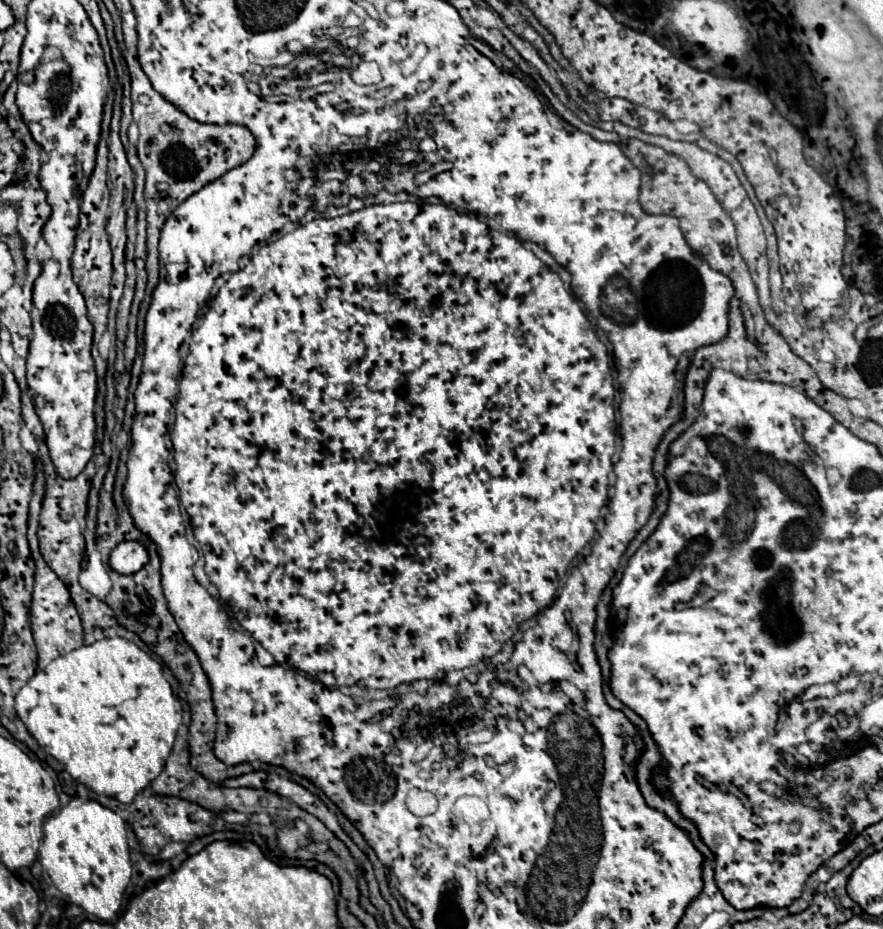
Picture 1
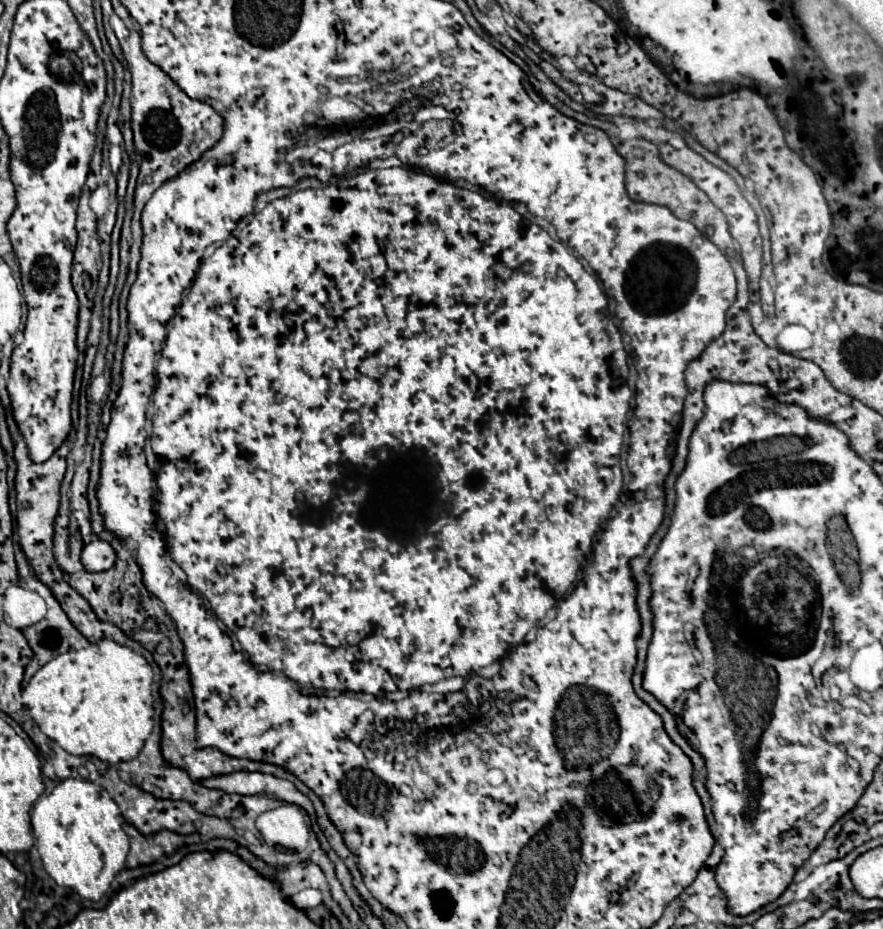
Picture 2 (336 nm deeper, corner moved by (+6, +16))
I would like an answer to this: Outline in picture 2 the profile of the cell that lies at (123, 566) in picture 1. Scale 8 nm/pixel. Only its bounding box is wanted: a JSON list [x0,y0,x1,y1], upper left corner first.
[82,540,116,572]

